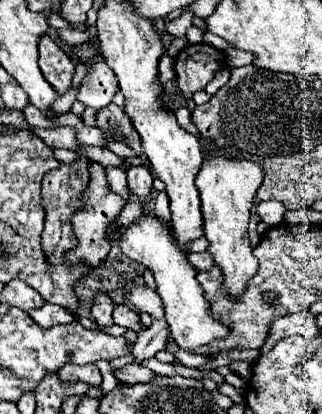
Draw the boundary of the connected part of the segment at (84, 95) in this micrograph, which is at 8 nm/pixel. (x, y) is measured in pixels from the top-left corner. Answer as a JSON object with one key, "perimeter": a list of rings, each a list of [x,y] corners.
{"perimeter":[[[96,61],[88,67],[86,77],[80,81],[76,99],[82,105],[102,109],[112,101],[116,91],[118,91],[116,75],[112,73],[112,69],[104,61]]]}

